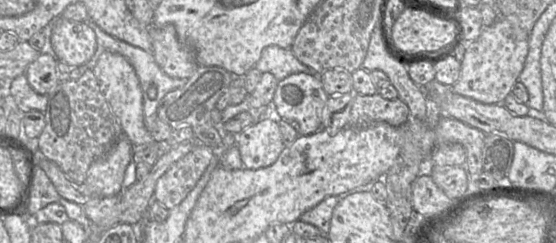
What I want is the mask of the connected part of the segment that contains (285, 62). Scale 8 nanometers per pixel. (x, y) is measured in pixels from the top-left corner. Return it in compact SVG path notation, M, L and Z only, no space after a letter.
M278 46L264 48L253 68L261 73L271 73L278 81L295 73L317 75L313 69L302 64L291 49L283 49Z

